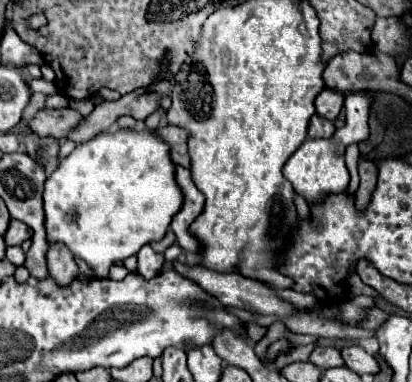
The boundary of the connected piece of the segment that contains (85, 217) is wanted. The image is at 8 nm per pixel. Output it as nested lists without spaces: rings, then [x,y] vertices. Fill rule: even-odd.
[[[147,127],[107,131],[77,145],[45,181],[43,203],[49,243],[65,243],[73,255],[87,261],[95,277],[105,277],[111,265],[135,255],[143,245],[163,239],[173,215],[183,205],[183,191],[175,181],[175,165],[169,153],[171,147]]]

